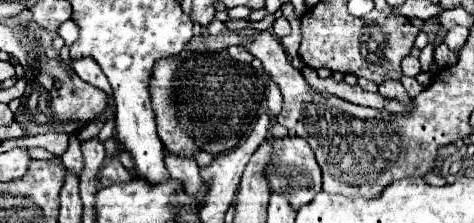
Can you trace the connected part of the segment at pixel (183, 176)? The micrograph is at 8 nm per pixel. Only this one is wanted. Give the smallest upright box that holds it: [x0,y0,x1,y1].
[164,152,204,198]

